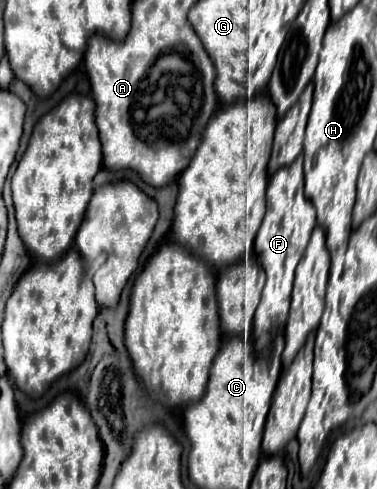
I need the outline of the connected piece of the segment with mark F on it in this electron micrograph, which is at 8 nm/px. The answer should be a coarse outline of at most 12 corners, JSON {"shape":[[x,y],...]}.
{"shape":[[302,155],[270,177],[254,249],[266,273],[254,349],[286,323],[316,225]]}

